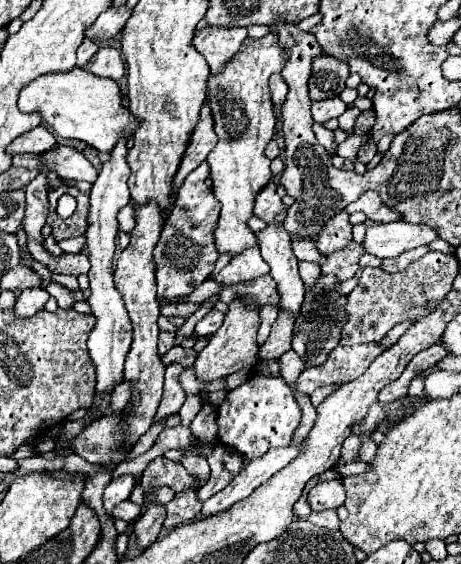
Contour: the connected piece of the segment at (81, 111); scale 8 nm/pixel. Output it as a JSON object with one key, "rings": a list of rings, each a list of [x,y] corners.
{"rings":[[[72,68],[66,74],[52,72],[32,80],[22,88],[18,106],[26,114],[38,112],[56,136],[82,140],[94,146],[98,152],[110,152],[122,134],[134,134],[134,130],[138,128],[138,120],[126,108],[122,108],[116,82],[88,74],[82,68]]]}

